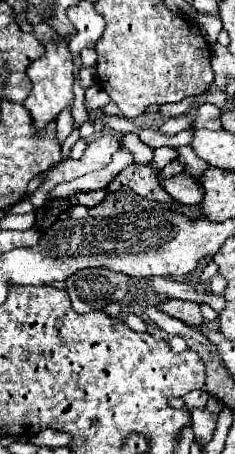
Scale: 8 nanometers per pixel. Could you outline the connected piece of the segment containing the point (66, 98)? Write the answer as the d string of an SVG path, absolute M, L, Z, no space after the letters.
M61 38L59 46L45 44L45 54L41 58L37 58L27 68L27 76L33 82L33 90L27 96L27 100L23 102L23 106L29 110L35 130L41 130L49 122L55 122L57 116L65 108L71 108L73 100L75 100L75 94L73 94L73 58L71 58L71 52L67 48L67 40Z

